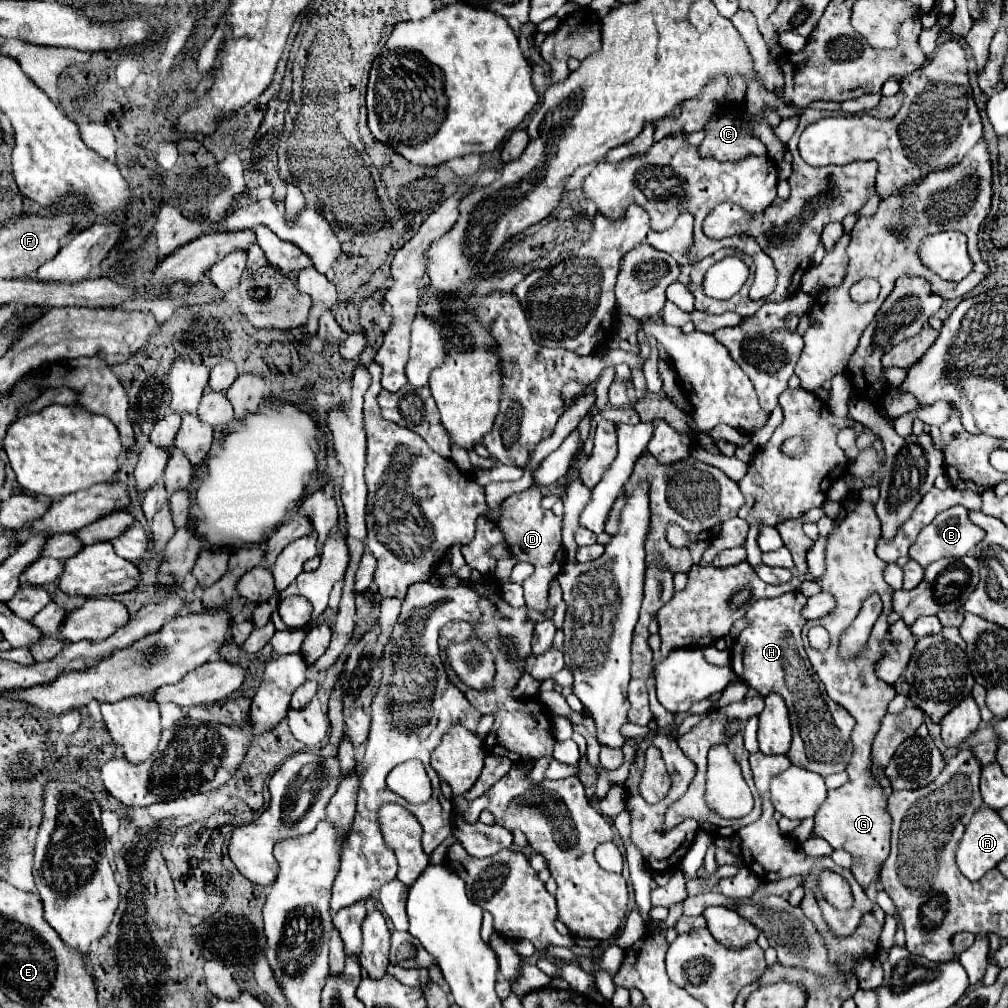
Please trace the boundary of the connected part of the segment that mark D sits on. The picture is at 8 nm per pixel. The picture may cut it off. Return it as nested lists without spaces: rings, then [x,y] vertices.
[[[531,486],[519,494],[509,496],[503,506],[505,506],[505,518],[501,518],[501,522],[497,522],[499,530],[505,536],[505,542],[511,550],[511,556],[517,562],[531,562],[535,566],[535,572],[521,584],[525,590],[525,600],[529,608],[535,608],[539,612],[543,612],[547,608],[547,592],[549,592],[549,584],[551,580],[557,578],[557,574],[561,572],[561,558],[559,554],[565,554],[563,542],[561,542],[561,520],[551,512],[551,510],[543,510],[541,508],[541,498],[543,492],[537,486]]]

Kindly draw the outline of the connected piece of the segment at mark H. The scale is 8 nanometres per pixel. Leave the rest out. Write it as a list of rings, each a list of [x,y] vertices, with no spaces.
[[[789,592],[771,600],[755,602],[745,614],[751,624],[737,636],[737,644],[731,650],[731,668],[737,678],[743,678],[743,682],[761,696],[767,696],[769,692],[783,696],[793,728],[793,742],[787,752],[789,760],[809,772],[829,776],[843,772],[851,760],[853,744],[849,734],[855,720],[843,706],[825,694],[821,680],[809,666],[801,640],[801,630],[807,622],[801,618],[805,602],[807,598],[801,592]]]

